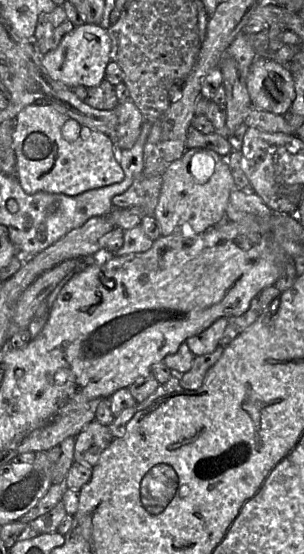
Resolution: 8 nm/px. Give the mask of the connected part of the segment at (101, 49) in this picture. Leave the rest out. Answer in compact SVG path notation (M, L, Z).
M83 24L75 27L71 32L64 35L59 45L53 51L41 57L41 67L49 76L69 88L84 86L86 88L96 87L105 79L105 70L110 60L111 40L107 30L97 24Z

